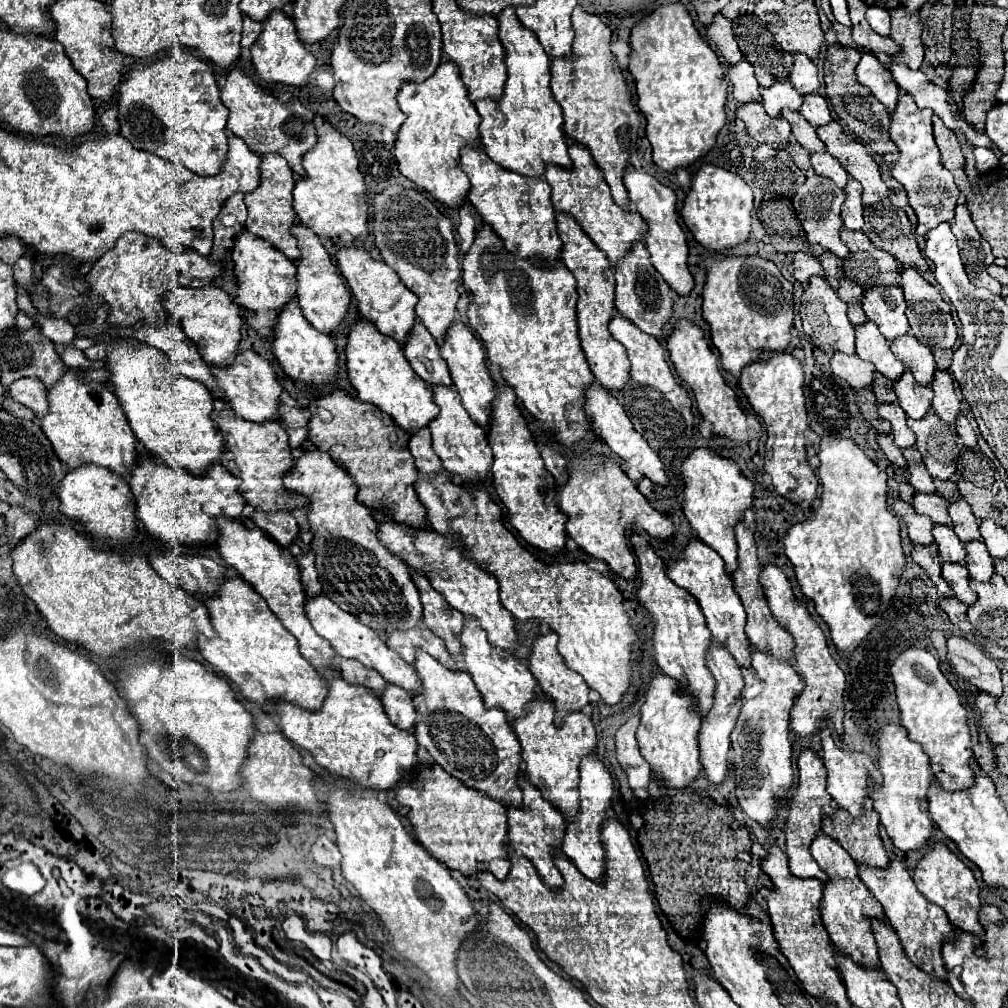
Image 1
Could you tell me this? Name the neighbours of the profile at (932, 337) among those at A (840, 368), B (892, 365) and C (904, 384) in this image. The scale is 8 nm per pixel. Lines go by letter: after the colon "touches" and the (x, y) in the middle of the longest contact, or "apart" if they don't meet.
A: apart
B: apart
C: apart

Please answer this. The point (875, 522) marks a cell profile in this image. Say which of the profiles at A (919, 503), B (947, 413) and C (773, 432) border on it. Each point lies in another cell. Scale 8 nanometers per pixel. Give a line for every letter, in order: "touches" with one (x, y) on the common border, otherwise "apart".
A: apart
B: apart
C: touches (818, 487)

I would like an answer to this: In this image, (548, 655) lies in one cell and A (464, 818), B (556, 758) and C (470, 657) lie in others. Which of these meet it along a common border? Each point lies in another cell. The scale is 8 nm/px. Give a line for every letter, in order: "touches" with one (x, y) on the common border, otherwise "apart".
A: apart
B: touches (554, 711)
C: touches (533, 677)

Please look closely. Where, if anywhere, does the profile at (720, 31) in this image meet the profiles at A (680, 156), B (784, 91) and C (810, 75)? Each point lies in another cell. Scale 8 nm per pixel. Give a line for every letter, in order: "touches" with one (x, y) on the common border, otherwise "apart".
A: touches (712, 47)
B: apart
C: apart

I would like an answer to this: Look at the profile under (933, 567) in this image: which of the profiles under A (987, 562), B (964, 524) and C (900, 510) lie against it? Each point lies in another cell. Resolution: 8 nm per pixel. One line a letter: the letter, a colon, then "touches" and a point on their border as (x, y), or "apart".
A: apart
B: apart
C: touches (923, 545)

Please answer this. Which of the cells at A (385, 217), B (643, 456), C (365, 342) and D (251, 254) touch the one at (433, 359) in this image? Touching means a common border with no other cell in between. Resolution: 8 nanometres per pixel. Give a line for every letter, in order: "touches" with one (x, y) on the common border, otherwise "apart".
A: touches (428, 331)
B: apart
C: touches (413, 369)
D: apart

